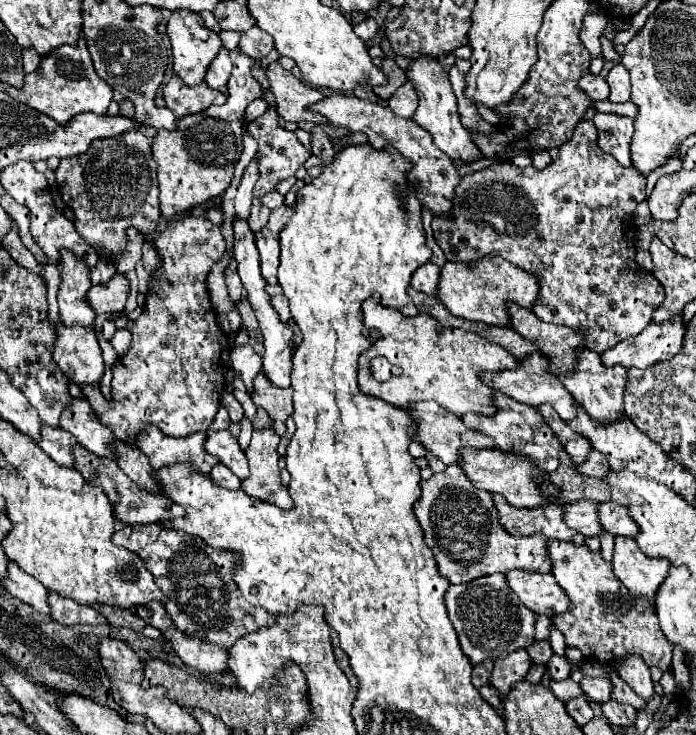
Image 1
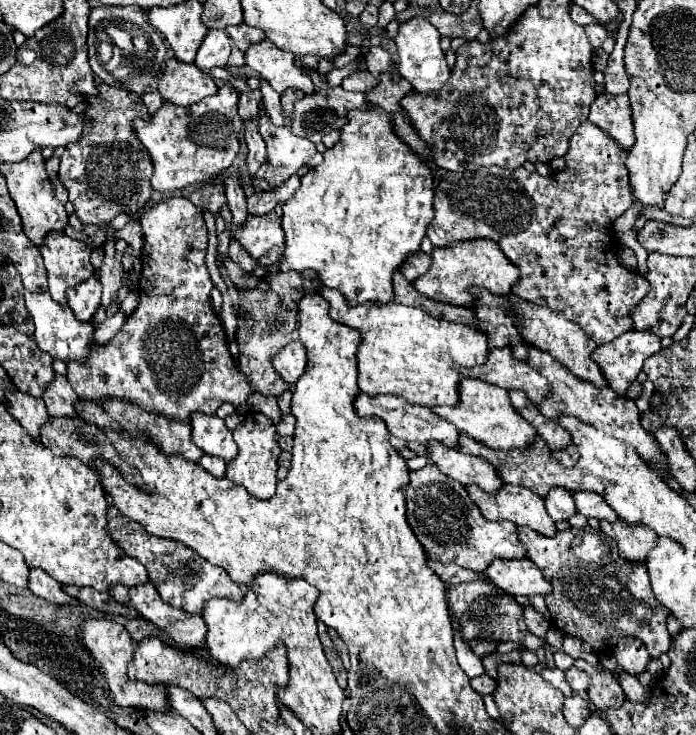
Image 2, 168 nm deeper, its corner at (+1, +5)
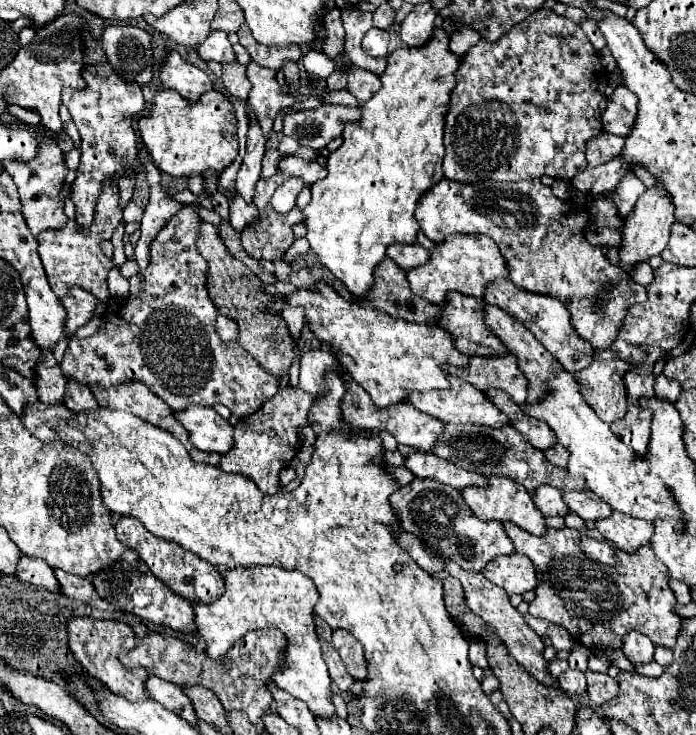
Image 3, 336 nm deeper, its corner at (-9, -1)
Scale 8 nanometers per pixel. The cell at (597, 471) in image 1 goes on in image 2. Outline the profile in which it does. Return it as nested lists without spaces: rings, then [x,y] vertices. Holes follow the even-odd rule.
[[[557,449],[557,451],[551,451],[551,453],[565,467],[573,467],[577,463],[577,459],[579,459],[577,451],[571,451],[571,449]]]

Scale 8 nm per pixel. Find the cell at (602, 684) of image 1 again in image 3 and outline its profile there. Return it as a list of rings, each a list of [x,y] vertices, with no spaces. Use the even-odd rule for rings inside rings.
[[[567,669],[565,673],[559,675],[559,687],[569,695],[569,697],[579,697],[587,691],[587,679],[583,671],[573,671]]]

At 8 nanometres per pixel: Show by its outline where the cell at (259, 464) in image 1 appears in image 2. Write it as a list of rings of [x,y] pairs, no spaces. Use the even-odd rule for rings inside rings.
[[[257,411],[245,413],[245,419],[233,429],[233,439],[239,447],[239,455],[227,463],[225,477],[229,481],[243,485],[257,499],[271,499],[275,495],[275,485],[277,485],[275,471],[281,455],[281,449],[277,445],[277,433],[273,431],[271,419]]]

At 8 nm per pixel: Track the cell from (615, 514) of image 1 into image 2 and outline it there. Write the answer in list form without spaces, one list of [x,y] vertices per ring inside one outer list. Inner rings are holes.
[[[579,491],[573,493],[573,501],[577,505],[577,511],[585,517],[595,517],[599,521],[617,521],[617,513],[603,501],[603,497],[599,493],[587,493],[587,491]]]

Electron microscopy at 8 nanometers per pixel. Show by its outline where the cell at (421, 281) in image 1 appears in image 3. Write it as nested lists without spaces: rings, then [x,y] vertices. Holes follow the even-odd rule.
[[[397,243],[395,247],[389,247],[387,249],[387,255],[405,271],[411,271],[419,265],[425,265],[429,261],[429,251],[423,249],[419,243],[417,245],[403,245],[403,243]]]

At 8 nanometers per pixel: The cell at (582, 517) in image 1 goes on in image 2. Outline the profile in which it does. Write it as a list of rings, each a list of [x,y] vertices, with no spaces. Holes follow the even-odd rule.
[[[553,487],[545,495],[545,509],[553,521],[567,521],[575,513],[573,493],[563,487]]]

